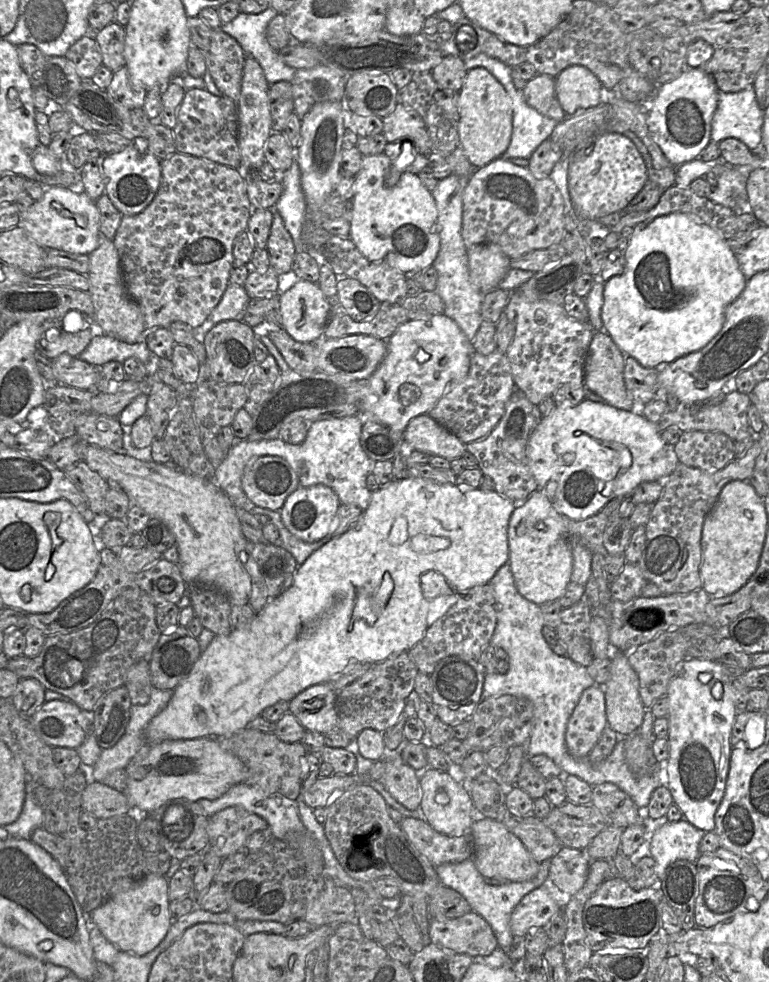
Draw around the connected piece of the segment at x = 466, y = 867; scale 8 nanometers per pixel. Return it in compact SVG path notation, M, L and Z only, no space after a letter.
M473 858L458 863L444 863L436 867L441 883L460 893L469 903L473 911L482 916L491 926L500 947L509 956L509 950L513 941L510 930L510 918L514 908L521 899L532 890L545 884L549 876L551 859L540 864L536 876L524 882L509 882L503 885L491 885L485 882L485 878L477 870Z

